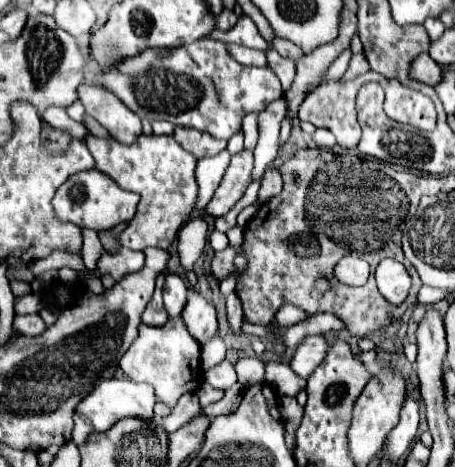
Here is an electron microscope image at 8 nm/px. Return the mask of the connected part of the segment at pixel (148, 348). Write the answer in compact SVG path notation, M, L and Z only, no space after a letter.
M168 319L162 327L140 323L138 337L118 365L132 381L152 385L156 399L168 407L174 407L184 393L196 391L204 379L200 367L200 343L188 333L182 319Z

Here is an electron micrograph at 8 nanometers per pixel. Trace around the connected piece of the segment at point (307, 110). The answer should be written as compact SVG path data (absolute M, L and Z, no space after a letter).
M368 71L356 79L332 79L332 81L326 81L322 83L318 89L314 89L314 93L310 93L310 97L306 97L302 109L298 111L298 119L302 121L310 121L314 123L316 127L322 127L322 129L328 129L340 147L344 149L355 148L360 141L360 125L356 121L356 109L354 109L354 99L356 99L356 93L360 89L360 85L364 85L366 81L372 81L372 79L378 79L378 73L374 71Z

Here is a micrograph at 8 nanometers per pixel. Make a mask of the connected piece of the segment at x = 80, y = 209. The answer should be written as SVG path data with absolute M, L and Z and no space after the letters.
M92 169L92 171L80 171L72 175L54 195L54 209L58 213L58 219L76 223L78 227L84 229L94 229L94 231L110 231L120 223L132 221L136 215L136 207L140 203L138 193L124 191L112 181L106 173Z

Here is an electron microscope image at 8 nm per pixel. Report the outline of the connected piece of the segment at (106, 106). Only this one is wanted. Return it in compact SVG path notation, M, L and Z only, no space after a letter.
M82 83L82 89L78 89L78 99L86 107L86 113L104 125L110 137L118 143L132 145L142 135L140 117L108 89Z

